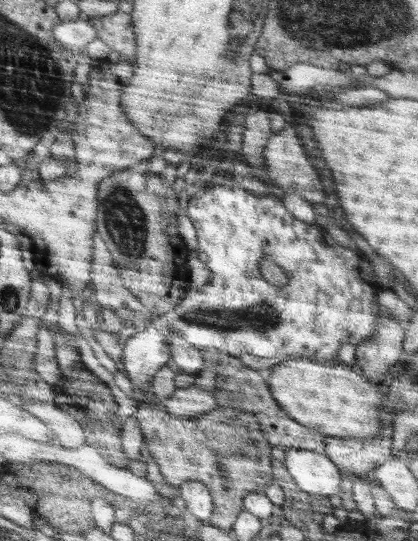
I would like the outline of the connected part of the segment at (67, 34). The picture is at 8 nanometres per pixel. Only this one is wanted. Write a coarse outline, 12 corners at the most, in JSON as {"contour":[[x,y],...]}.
{"contour":[[63,20],[54,38],[66,50],[82,53],[97,38],[86,20]]}

